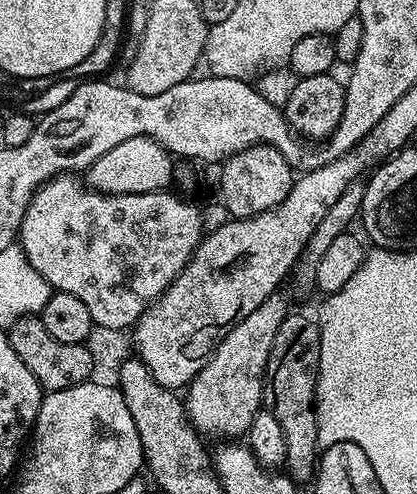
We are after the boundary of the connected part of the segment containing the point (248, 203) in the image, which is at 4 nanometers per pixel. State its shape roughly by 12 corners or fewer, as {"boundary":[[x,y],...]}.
{"boundary":[[267,144],[222,161],[227,216],[248,220],[291,193],[293,169]]}

